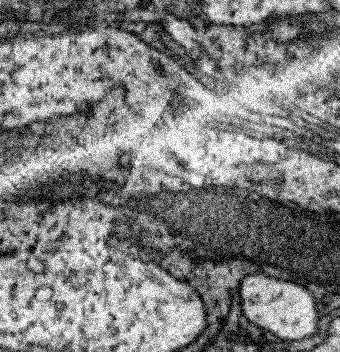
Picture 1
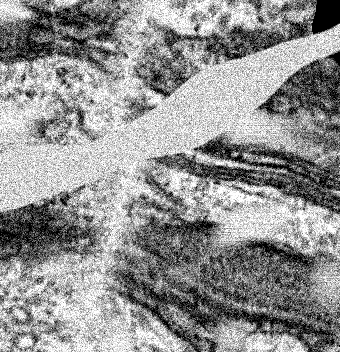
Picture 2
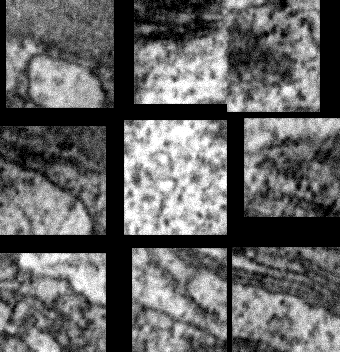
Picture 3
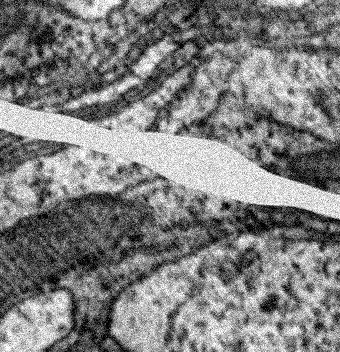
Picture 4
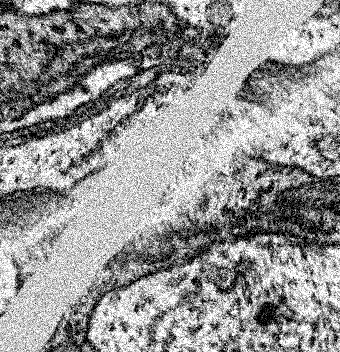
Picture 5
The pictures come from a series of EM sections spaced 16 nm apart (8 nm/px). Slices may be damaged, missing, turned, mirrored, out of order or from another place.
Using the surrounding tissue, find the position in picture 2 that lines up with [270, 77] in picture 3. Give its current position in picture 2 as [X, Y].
[48, 246]

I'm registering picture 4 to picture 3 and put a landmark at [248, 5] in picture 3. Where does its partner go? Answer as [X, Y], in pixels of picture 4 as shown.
[290, 126]

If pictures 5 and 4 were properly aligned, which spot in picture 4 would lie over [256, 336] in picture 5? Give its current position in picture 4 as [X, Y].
[260, 327]

